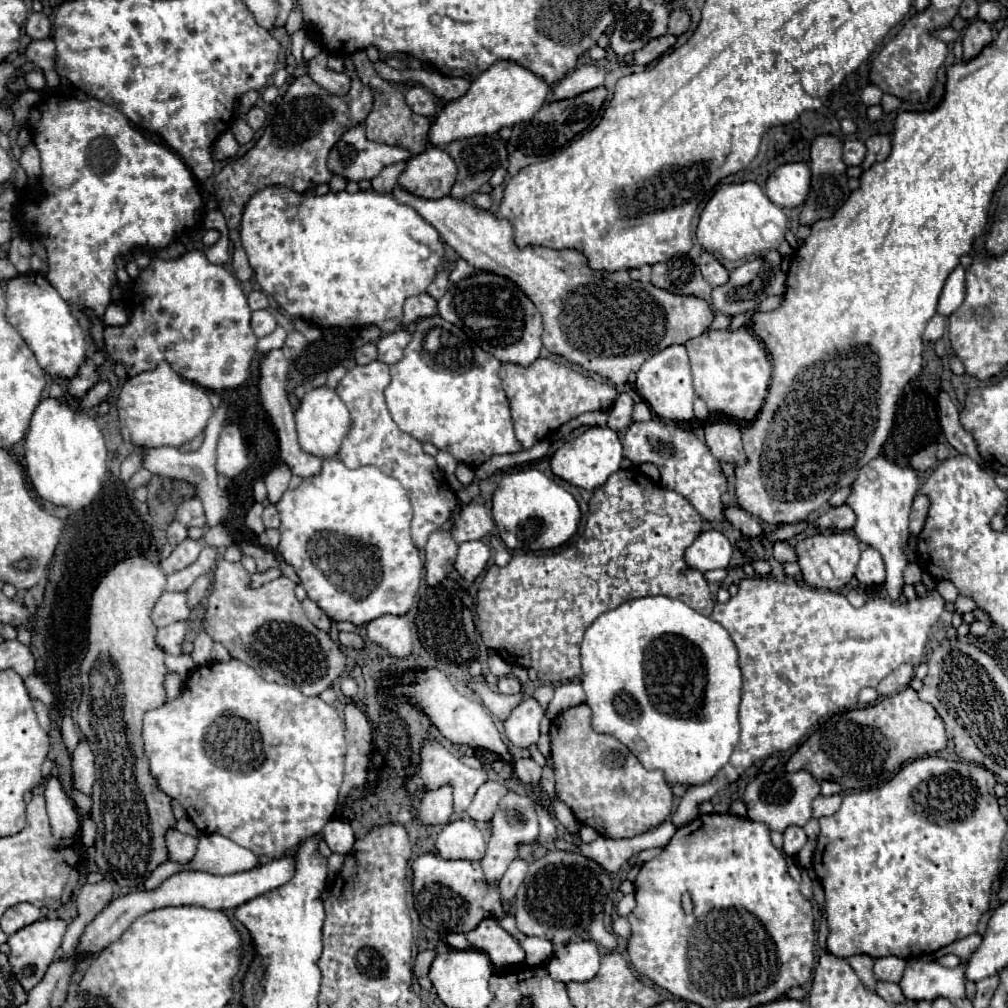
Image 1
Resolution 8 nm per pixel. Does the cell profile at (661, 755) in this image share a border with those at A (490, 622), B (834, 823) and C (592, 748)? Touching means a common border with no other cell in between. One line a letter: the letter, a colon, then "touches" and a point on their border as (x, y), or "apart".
A: touches (624, 602)
B: apart
C: touches (626, 746)

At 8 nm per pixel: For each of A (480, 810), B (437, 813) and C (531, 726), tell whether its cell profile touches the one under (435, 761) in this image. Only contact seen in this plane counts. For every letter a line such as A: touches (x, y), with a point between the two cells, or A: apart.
A: touches (474, 794)
B: touches (452, 793)
C: apart

